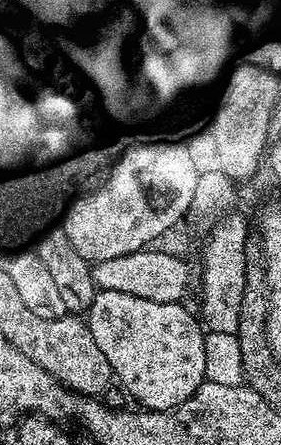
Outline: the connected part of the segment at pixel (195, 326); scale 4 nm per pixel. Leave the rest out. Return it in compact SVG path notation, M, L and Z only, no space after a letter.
M109 290L97 293L86 315L94 344L106 356L115 381L140 405L137 407L148 412L175 409L190 400L206 381L206 334L197 322L180 302L158 304Z

